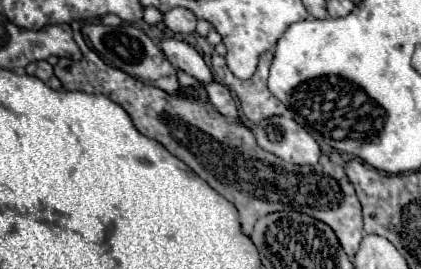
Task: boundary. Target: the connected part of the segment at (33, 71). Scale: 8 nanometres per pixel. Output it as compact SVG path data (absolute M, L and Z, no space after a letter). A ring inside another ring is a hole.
M47 60L31 62L31 64L25 68L25 72L27 72L29 76L37 76L37 78L41 78L43 82L47 82L47 80L53 76L53 66L51 66Z

